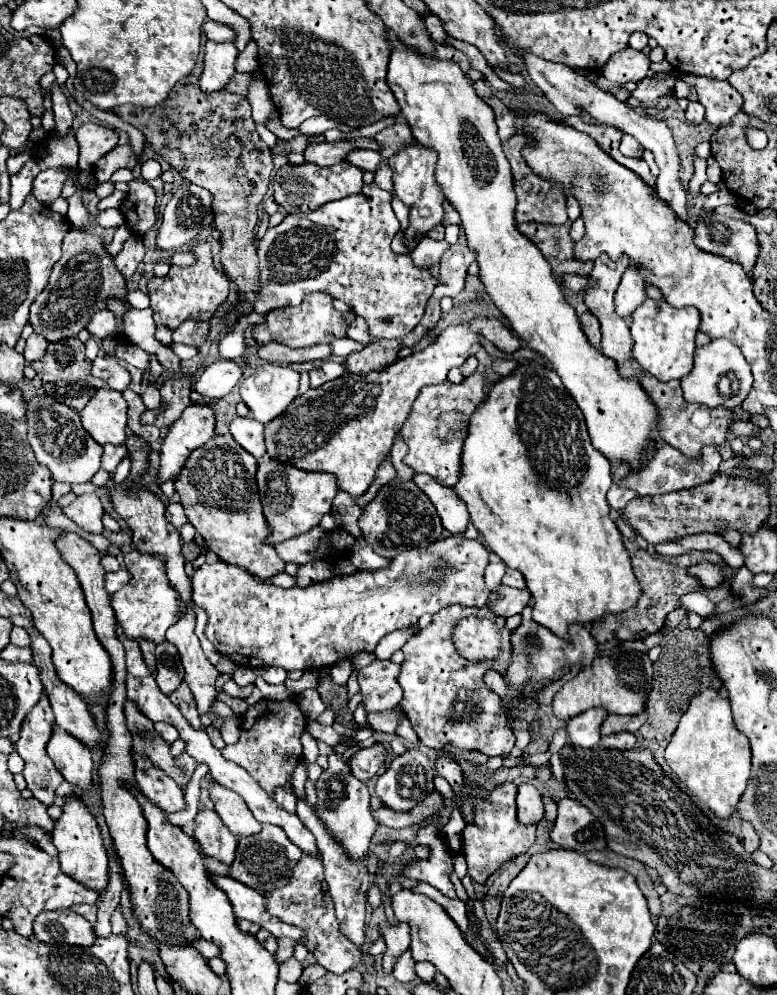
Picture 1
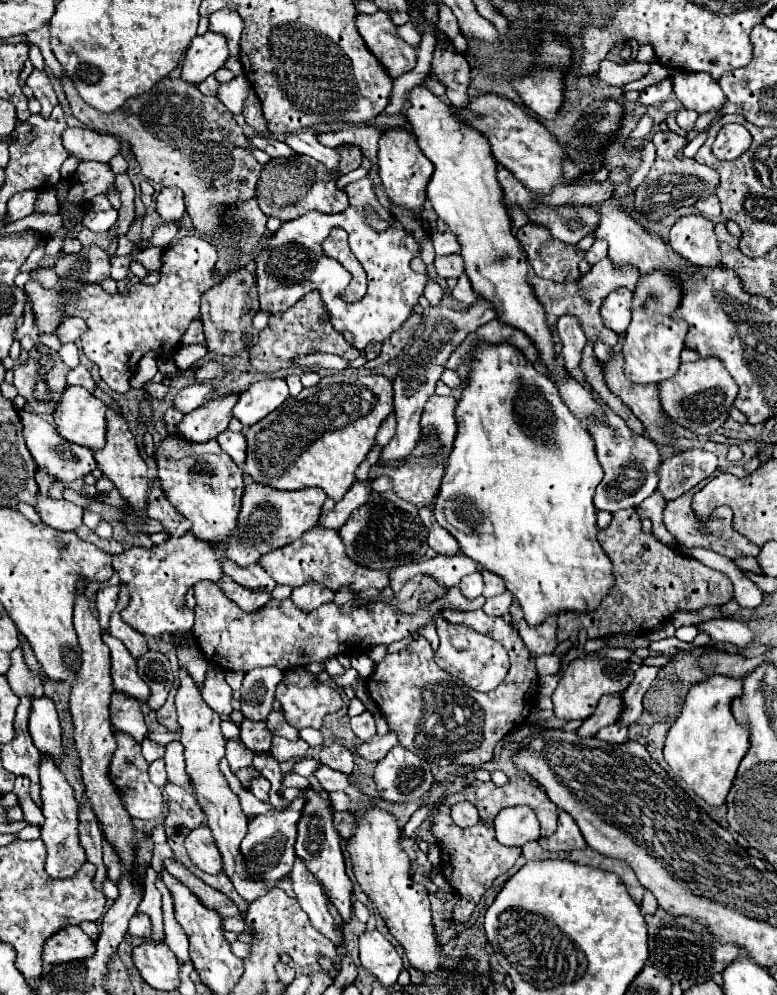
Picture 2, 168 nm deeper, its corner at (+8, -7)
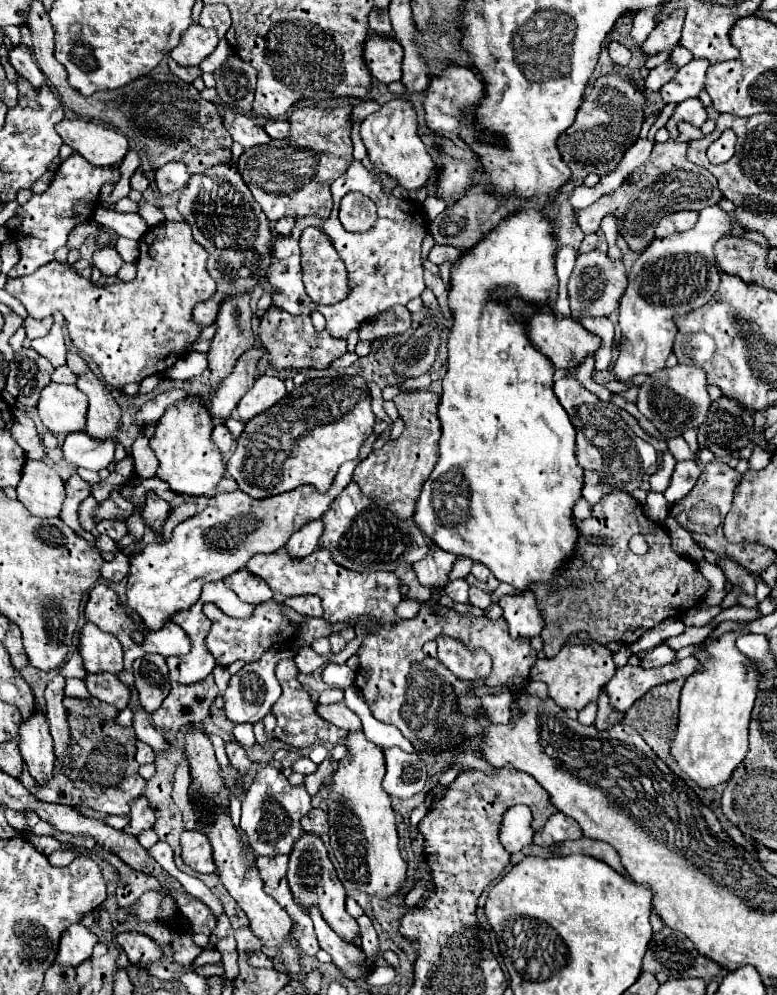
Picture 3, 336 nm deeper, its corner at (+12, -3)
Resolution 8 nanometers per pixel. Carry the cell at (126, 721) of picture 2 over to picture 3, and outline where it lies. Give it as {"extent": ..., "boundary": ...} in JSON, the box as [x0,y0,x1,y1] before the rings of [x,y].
{"extent":[84,673,130,709],"boundary":[[[88,673],[84,681],[90,695],[94,695],[96,699],[116,705],[118,709],[126,709],[130,705],[130,689],[124,683],[120,683],[118,677],[112,677],[112,673]]]}

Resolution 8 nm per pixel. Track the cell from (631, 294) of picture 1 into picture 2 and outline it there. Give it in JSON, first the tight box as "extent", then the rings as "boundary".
{"extent":[600,287,632,335],"boundary":[[[622,287],[612,291],[600,307],[600,315],[606,327],[618,335],[622,335],[630,325],[630,301],[632,301],[632,291]]]}

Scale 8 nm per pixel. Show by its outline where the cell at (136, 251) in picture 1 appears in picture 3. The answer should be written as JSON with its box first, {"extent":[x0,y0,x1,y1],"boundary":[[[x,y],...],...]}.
{"extent":[94,245,124,277],"boundary":[[[106,245],[94,253],[94,267],[98,267],[102,271],[102,275],[106,275],[106,277],[116,275],[116,271],[122,265],[124,265],[124,261],[114,245]]]}

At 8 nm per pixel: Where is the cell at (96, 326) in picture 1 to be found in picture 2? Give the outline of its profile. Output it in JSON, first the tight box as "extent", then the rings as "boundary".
{"extent":[56,317,86,343],"boundary":[[[68,317],[60,329],[56,331],[56,335],[60,337],[62,343],[70,343],[70,341],[78,341],[82,337],[82,331],[86,329],[86,325],[82,323],[80,317]]]}

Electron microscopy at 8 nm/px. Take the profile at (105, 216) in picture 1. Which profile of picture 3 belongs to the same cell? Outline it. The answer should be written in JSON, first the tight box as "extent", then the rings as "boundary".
{"extent":[94,207,148,239],"boundary":[[[98,207],[94,211],[94,219],[106,229],[114,231],[116,235],[128,237],[128,239],[140,239],[148,229],[146,221],[138,213],[116,213],[116,211],[106,211]]]}

